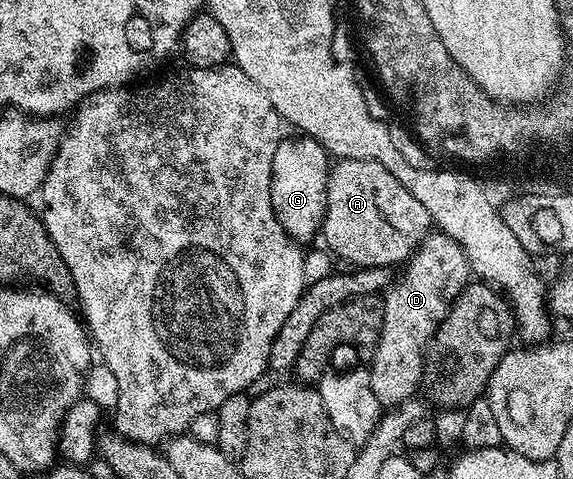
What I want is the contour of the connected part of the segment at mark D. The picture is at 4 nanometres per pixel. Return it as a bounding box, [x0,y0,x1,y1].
[367,232,471,408]

